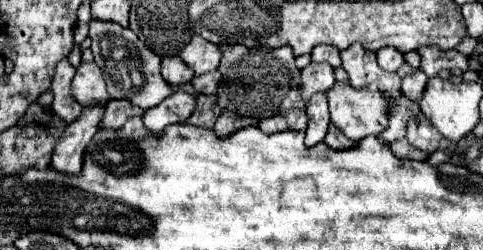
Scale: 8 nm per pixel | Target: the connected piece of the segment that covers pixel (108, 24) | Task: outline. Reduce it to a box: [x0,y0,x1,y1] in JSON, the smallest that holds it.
[88,18,172,110]

